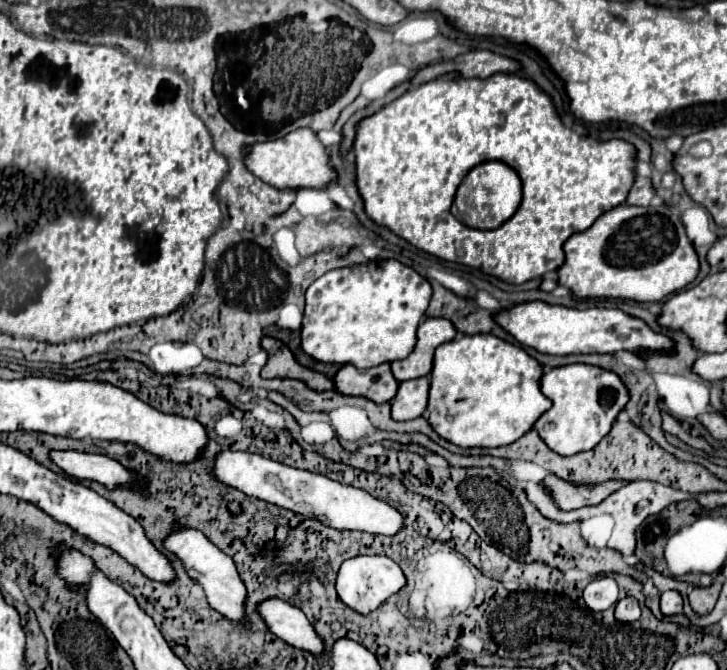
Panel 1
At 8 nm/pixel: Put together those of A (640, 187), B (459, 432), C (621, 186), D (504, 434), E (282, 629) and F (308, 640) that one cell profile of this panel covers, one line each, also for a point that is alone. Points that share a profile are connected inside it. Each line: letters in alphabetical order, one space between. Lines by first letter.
A
B D
C
E F

